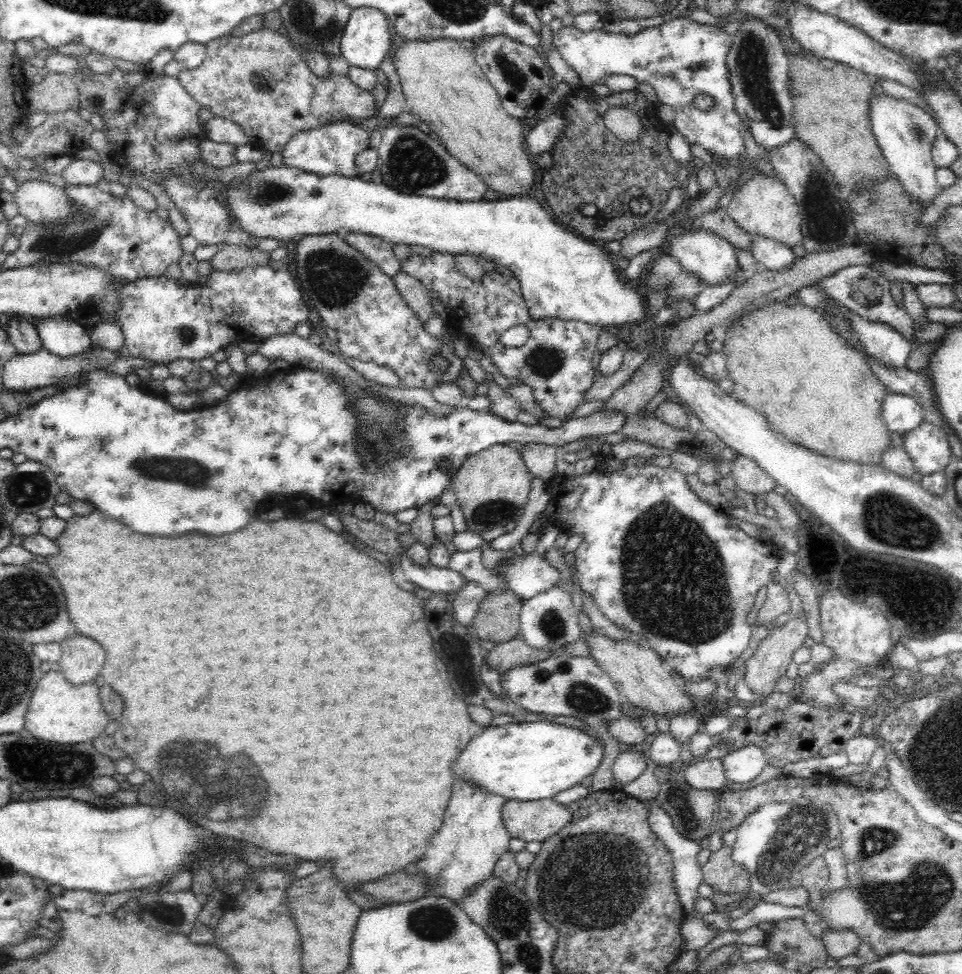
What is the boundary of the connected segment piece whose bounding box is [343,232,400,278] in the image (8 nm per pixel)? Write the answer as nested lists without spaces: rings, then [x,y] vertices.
[[[344,233],[345,241],[360,252],[364,253],[369,260],[376,264],[378,269],[382,270],[386,276],[392,278],[400,271],[400,256],[393,250],[393,244],[390,241],[369,235]]]

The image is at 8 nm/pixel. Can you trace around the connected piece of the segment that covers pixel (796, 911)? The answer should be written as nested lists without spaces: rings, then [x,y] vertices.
[[[760,902],[755,904],[753,909],[745,915],[730,921],[731,928],[734,930],[744,930],[752,926],[760,925],[761,922],[775,923],[792,917],[802,918],[806,908],[784,908],[777,904],[766,904]]]

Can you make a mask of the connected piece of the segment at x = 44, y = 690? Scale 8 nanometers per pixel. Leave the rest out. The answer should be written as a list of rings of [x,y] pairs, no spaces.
[[[49,671],[43,674],[32,691],[23,728],[38,740],[70,746],[104,735],[104,728],[109,722],[98,698],[98,688],[92,682],[73,686],[60,671]]]

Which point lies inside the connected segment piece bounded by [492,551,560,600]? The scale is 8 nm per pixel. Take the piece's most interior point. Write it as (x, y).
(527, 577)

